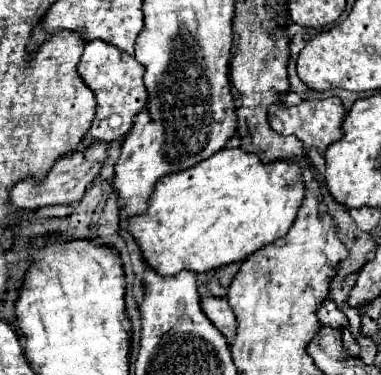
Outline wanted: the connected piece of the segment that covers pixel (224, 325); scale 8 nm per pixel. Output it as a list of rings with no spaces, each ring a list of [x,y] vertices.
[[[202,289],[200,295],[202,295],[202,311],[222,331],[226,341],[232,343],[234,333],[236,333],[236,319],[234,319],[232,307],[228,305],[226,299],[218,299],[210,291],[206,291],[206,289]]]

